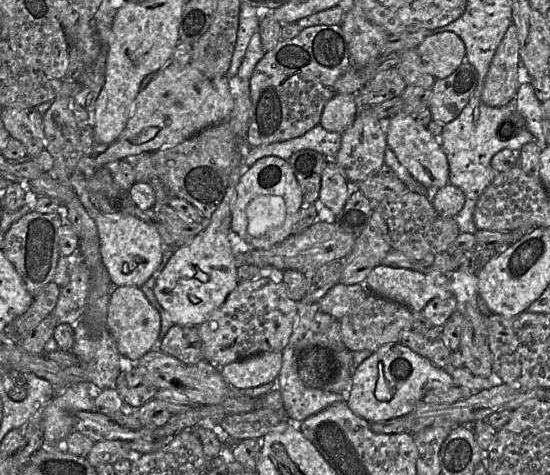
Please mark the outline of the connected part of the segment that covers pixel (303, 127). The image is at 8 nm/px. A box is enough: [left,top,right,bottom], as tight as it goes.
[247,25,350,147]

